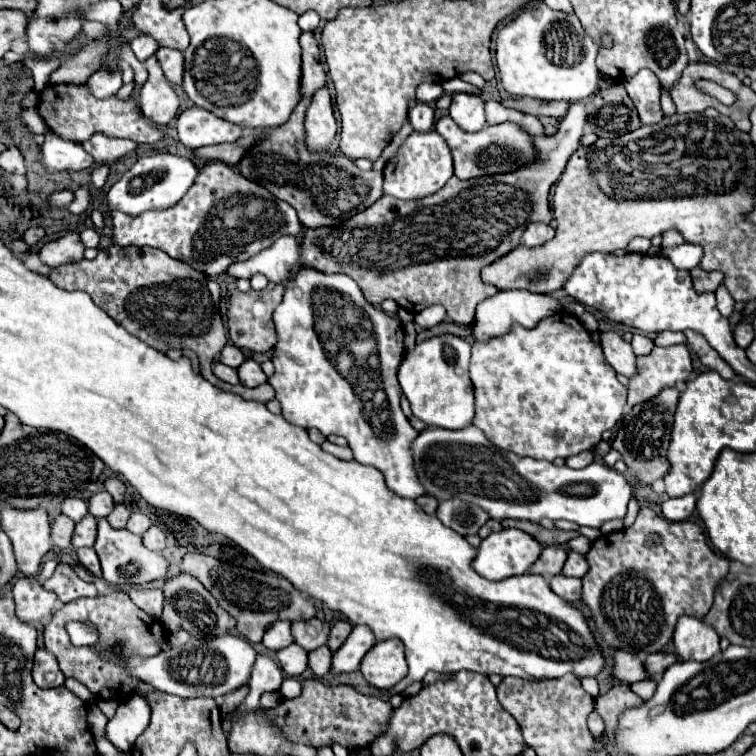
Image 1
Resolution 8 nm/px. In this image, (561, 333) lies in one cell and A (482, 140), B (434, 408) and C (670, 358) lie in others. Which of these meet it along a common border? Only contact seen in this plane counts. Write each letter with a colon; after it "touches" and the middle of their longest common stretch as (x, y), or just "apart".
A: apart
B: touches (471, 383)
C: touches (626, 398)

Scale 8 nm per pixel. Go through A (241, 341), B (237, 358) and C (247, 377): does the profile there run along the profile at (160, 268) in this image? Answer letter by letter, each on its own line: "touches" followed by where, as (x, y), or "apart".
A: touches (227, 335)
B: touches (222, 349)
C: touches (252, 387)

